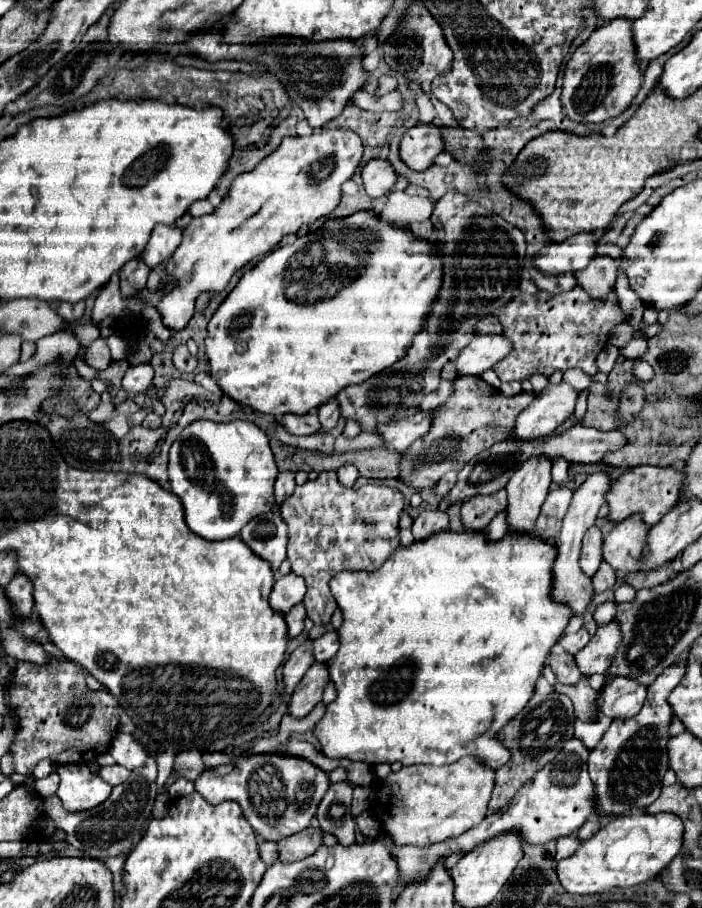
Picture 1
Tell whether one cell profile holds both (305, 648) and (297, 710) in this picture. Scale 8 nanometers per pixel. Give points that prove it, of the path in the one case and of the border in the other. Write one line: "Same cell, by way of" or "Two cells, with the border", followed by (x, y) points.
Two cells, with the border (291, 696), (298, 682), (304, 677), (310, 666), (316, 662)

